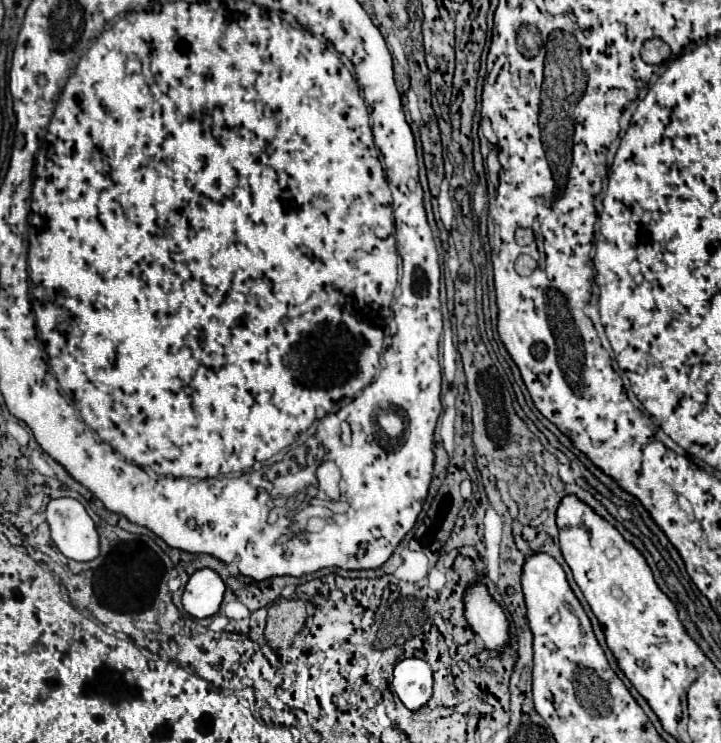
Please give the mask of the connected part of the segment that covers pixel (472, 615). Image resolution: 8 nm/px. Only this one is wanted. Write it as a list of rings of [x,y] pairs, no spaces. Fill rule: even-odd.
[[[475,580],[471,586],[467,586],[463,594],[463,606],[465,620],[469,622],[471,630],[483,640],[485,650],[495,650],[501,654],[509,648],[509,620],[481,580]]]

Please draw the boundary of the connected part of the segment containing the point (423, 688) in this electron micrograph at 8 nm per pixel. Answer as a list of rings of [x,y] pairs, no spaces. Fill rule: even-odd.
[[[405,658],[395,664],[393,690],[399,700],[409,708],[417,710],[431,698],[433,672],[421,658]]]

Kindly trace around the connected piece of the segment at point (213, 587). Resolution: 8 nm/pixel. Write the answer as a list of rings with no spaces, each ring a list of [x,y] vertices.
[[[209,568],[197,570],[185,586],[183,608],[193,618],[209,618],[219,610],[223,592],[225,592],[225,584],[217,572]]]

